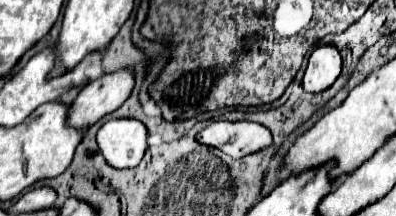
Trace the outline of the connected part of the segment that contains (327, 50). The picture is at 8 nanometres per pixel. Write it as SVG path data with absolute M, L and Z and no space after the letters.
M317 46L309 56L309 64L303 76L305 92L327 90L341 72L341 56L335 46Z

